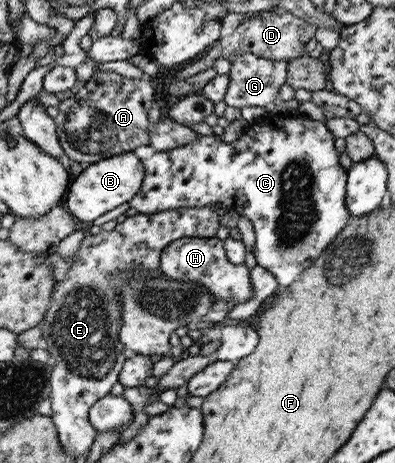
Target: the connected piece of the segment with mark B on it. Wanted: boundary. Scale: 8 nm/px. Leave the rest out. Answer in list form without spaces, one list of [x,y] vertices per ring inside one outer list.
[[[133,151],[116,154],[85,166],[79,175],[72,177],[64,199],[64,207],[79,220],[82,226],[87,227],[105,212],[129,202],[141,190],[144,181],[144,165]]]

